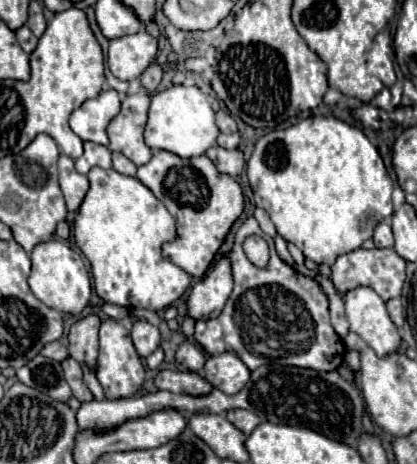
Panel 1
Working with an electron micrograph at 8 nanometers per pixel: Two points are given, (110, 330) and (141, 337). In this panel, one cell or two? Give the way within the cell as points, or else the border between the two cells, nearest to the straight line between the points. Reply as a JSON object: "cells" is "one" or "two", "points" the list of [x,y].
{"cells":"two","points":[[129,328],[131,332],[130,337],[136,348],[136,352],[138,352],[138,354],[144,360]]}

